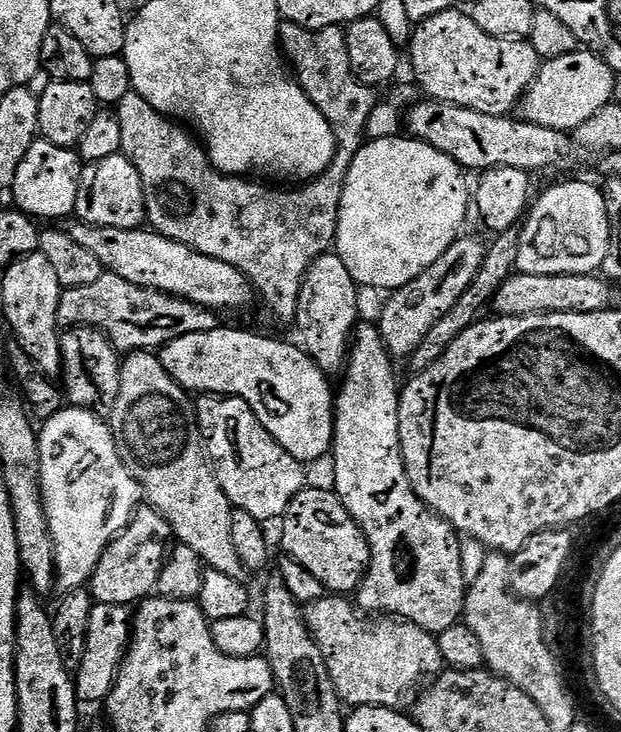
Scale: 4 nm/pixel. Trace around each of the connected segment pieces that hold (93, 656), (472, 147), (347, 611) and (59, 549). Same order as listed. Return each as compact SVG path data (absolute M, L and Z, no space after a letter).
M93 603L90 610L90 630L86 630L86 652L82 662L74 670L76 698L81 705L107 701L110 690L116 681L120 663L128 652L132 639L134 616L123 604Z
M431 98L421 101L407 109L407 135L434 146L434 150L446 154L465 170L473 168L473 173L479 174L487 168L514 166L514 170L535 174L543 168L564 168L572 160L574 143L569 133L531 124L527 118L512 120L511 115L482 114L466 106Z
M325 594L318 602L307 605L303 613L304 621L312 631L314 642L318 642L318 650L322 650L322 654L328 660L330 678L345 705L373 704L379 708L403 709L405 707L403 704L407 705L413 695L412 688L419 689L429 678L435 678L445 671L446 665L438 650L436 636L422 630L417 624L410 624L399 618L380 618L377 619L380 621L377 622L376 628L371 628L363 620L365 617L358 611L357 605L340 594Z
M65 406L58 414L43 421L40 437L40 488L44 491L44 513L54 546L57 593L85 587L98 566L98 558L129 522L142 504L140 483L130 474L120 457L120 448L109 421L90 410Z

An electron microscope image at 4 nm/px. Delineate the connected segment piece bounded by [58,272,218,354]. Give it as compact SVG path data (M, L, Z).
M105 272L98 282L90 282L90 286L63 289L58 318L65 329L99 328L121 354L159 350L174 342L174 338L218 327L217 313L183 300L181 296L134 286L134 282L126 282L126 278L118 278L113 272Z

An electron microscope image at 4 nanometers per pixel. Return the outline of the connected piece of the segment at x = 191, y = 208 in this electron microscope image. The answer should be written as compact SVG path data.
M284 22L280 25L279 45L294 73L294 79L300 83L307 96L315 99L316 105L322 110L336 135L336 153L332 164L316 179L289 187L292 188L289 192L284 186L267 188L264 184L255 184L252 181L255 179L252 178L225 176L212 165L207 152L187 127L154 110L154 106L150 106L150 102L146 102L146 98L142 98L137 92L128 92L126 98L122 98L122 102L115 105L114 111L118 122L122 122L121 153L134 162L142 178L147 223L166 238L188 244L202 254L210 254L210 258L230 262L230 266L242 270L242 274L248 276L253 289L258 293L259 299L260 296L264 299L265 306L278 319L292 322L296 319L300 287L308 273L308 265L336 243L346 174L358 150L366 142L366 118L370 118L370 110L374 110L378 93L373 85L364 84L354 74L350 66L350 54L346 54L343 27L303 28Z

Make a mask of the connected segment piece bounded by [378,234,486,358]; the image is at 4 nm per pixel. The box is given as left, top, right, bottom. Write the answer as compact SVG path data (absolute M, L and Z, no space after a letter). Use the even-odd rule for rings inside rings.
M467 234L461 235L450 246L450 250L446 250L446 254L442 254L442 258L438 258L438 262L434 262L434 266L422 270L422 274L418 274L418 278L406 282L406 286L395 289L389 295L392 297L385 302L384 309L380 312L378 327L384 339L384 345L388 347L388 351L392 353L393 357L410 357L426 338L431 327L447 311L451 310L462 294L466 293L467 287L475 281L479 268L483 266L485 251L485 242L483 244L482 241L475 240L474 237L467 236Z

